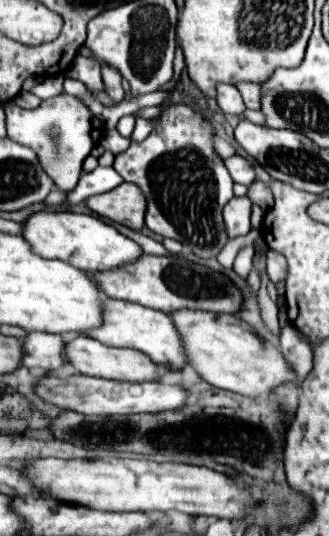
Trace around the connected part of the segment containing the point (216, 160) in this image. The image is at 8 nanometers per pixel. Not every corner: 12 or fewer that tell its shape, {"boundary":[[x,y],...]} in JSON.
{"boundary":[[164,107],[114,169],[146,227],[202,259],[228,243],[234,181],[210,119]]}

